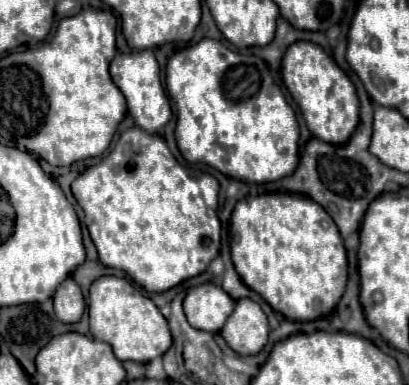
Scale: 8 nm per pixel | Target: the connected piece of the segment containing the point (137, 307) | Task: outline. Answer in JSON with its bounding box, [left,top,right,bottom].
[89,277,171,363]

